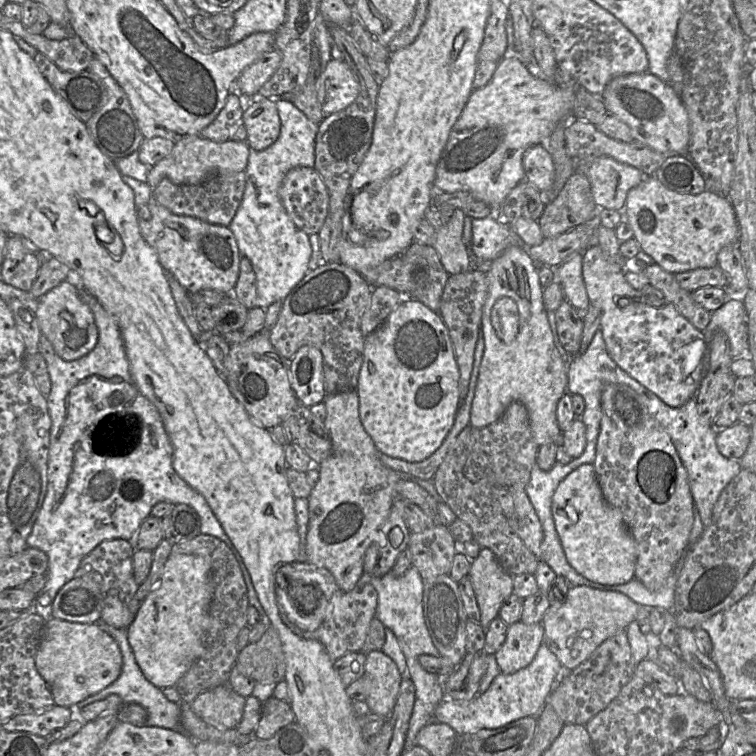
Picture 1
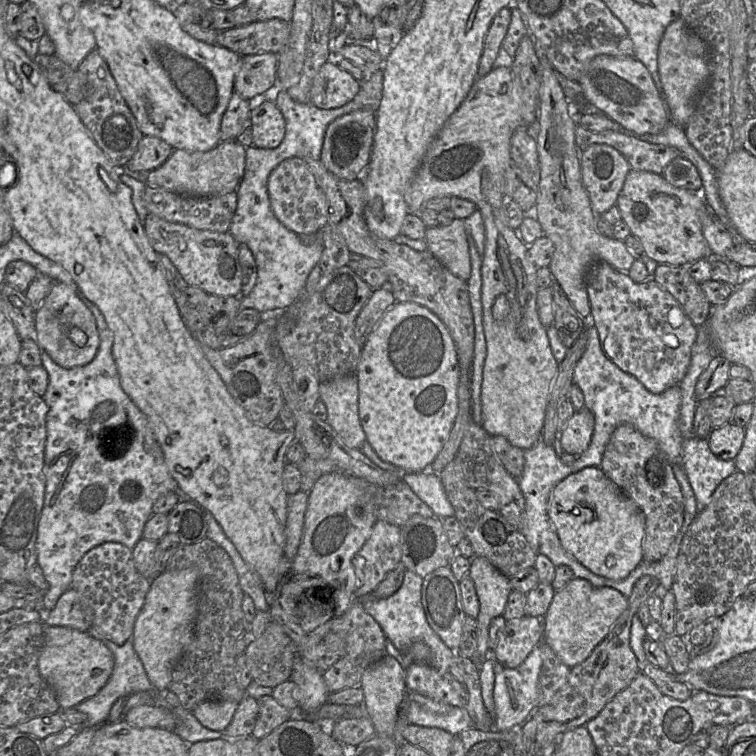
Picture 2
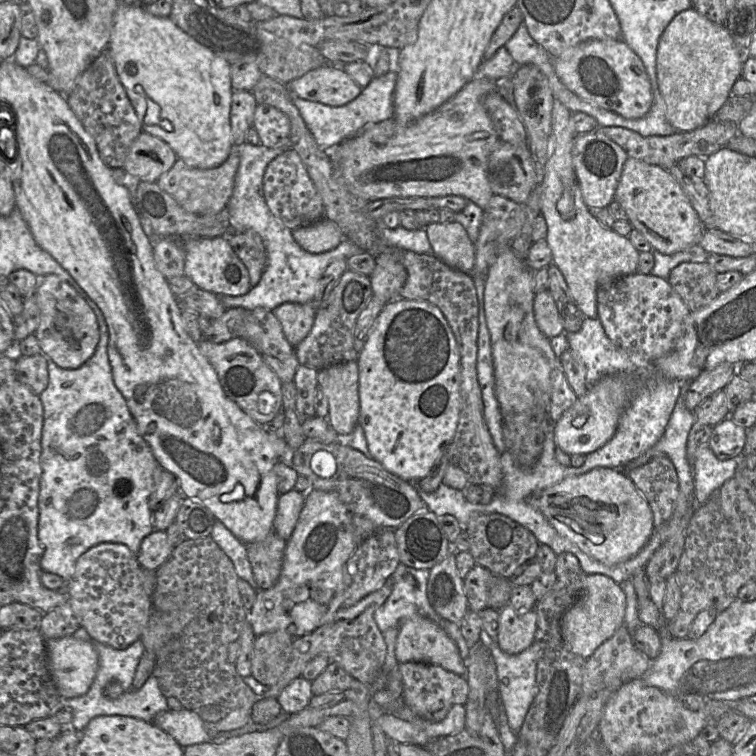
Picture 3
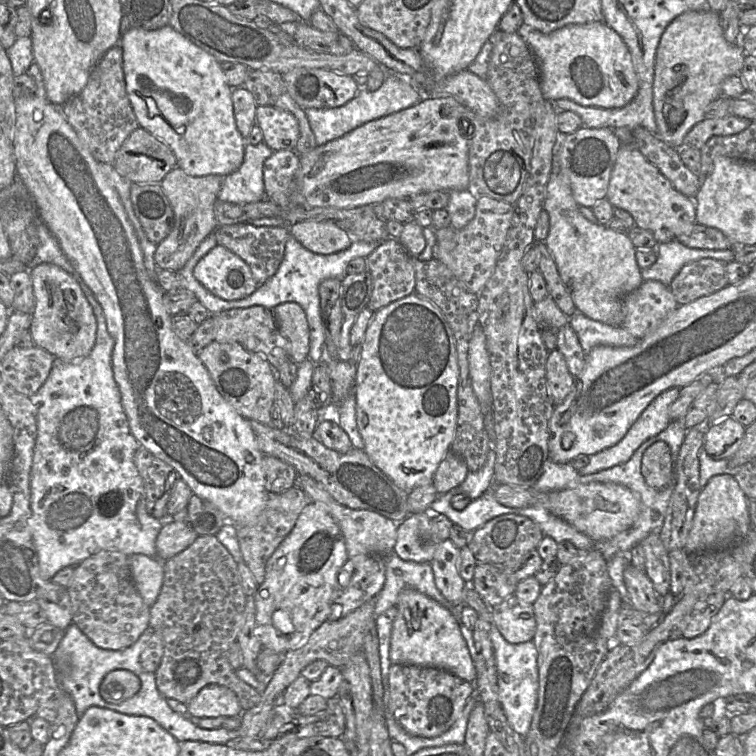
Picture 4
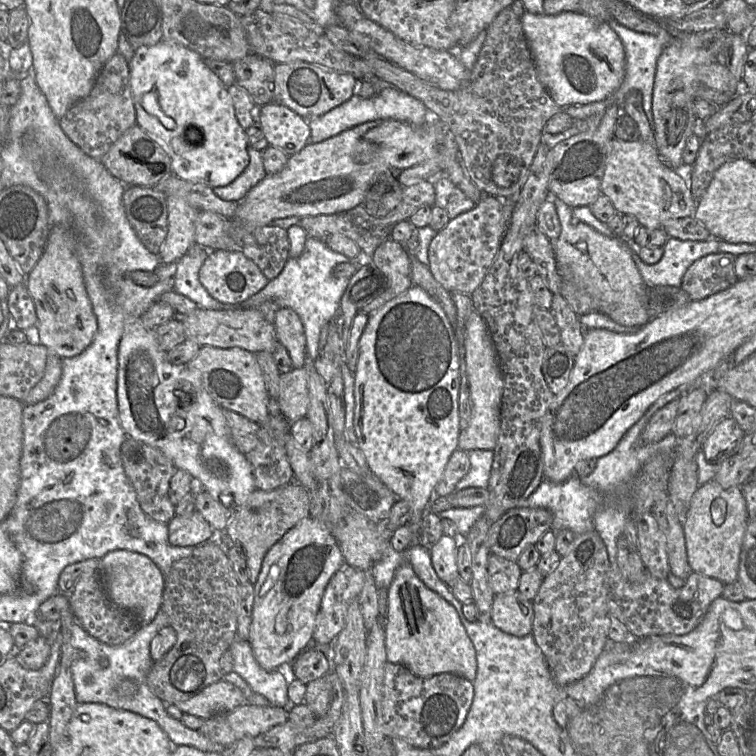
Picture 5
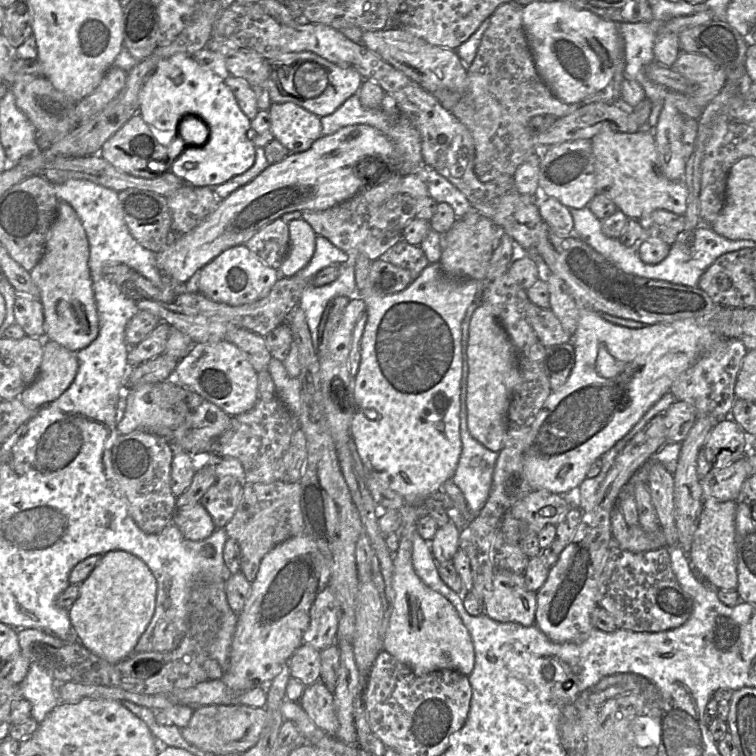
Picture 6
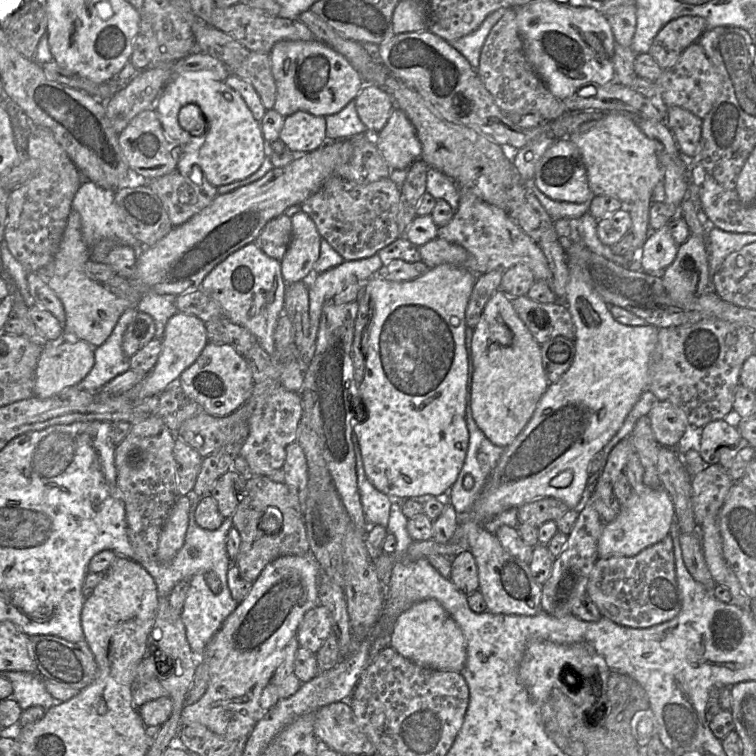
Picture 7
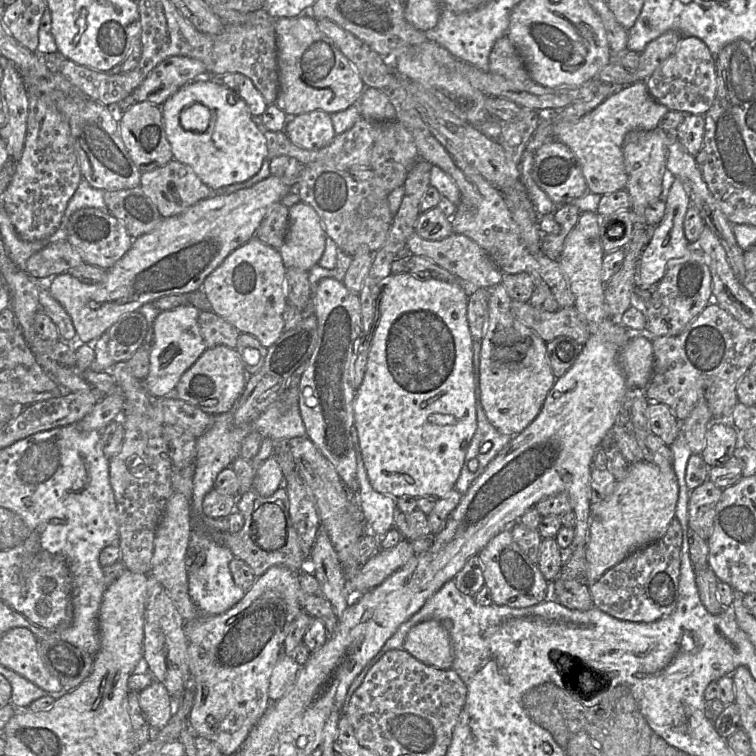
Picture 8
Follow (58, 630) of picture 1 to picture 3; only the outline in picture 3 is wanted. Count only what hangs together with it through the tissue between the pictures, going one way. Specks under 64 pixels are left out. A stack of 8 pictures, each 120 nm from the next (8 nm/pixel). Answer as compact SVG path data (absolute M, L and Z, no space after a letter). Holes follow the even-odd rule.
M67 636L46 641L47 663L64 699L85 695L98 671L99 656L89 642Z

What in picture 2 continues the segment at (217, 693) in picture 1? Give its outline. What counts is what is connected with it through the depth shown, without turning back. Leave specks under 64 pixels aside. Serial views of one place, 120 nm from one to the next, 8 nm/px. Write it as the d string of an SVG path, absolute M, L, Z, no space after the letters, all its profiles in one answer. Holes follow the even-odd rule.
M204 701L198 704L192 714L206 728L224 732L230 724L238 703L230 701Z

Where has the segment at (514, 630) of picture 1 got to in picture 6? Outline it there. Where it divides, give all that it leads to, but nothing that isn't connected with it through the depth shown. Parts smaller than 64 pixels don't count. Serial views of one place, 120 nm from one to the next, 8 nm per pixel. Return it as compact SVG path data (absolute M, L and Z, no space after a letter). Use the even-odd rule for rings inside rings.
M494 566L492 590L484 599L483 613L498 622L515 622L523 626L531 626L535 624L536 607L536 592L526 588L524 574L496 570Z

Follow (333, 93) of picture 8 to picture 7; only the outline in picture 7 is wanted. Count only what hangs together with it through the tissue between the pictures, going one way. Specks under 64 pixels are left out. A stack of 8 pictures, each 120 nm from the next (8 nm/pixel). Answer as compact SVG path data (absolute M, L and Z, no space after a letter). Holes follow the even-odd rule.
M317 39L279 41L274 44L269 56L276 84L273 109L283 117L297 111L324 117L336 114L350 101L355 100L365 85L360 74L347 59Z

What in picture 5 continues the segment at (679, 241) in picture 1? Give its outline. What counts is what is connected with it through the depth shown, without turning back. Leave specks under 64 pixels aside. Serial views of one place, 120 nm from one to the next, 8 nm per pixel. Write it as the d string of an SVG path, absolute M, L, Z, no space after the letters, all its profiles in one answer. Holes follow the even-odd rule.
M615 137L609 143L601 194L608 197L616 213L632 215L640 226L657 229L669 219L694 216L696 200L683 171L675 171L664 163L655 145L641 139L633 142Z

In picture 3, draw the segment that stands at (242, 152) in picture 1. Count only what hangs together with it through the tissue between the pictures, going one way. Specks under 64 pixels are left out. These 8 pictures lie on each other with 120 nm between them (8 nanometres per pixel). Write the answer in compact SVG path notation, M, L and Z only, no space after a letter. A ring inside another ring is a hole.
M236 147L232 149L228 158L221 165L211 169L193 168L178 158L168 171L157 179L156 183L185 211L193 214L216 214L227 206L232 195L239 162Z

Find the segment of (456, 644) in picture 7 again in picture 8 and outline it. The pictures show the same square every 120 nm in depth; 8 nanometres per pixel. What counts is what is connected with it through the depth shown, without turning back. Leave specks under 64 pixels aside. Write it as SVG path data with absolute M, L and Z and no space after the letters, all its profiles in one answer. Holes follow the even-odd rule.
M436 620L423 621L413 626L402 649L425 665L441 670L452 667L454 654L449 634Z

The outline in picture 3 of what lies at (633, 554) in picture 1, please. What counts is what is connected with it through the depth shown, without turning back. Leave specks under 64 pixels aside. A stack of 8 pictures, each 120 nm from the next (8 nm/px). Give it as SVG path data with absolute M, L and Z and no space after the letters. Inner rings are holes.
M597 467L587 473L567 477L561 482L533 493L527 502L539 510L559 534L584 553L606 565L614 565L634 556L649 540L654 526L653 513L635 484L620 469Z

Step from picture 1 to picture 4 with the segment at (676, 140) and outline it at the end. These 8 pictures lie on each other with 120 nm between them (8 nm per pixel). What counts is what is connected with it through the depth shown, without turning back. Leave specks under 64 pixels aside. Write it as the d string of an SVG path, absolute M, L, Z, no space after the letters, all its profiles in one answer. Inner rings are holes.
M606 23L568 25L544 34L522 24L518 34L531 51L545 100L569 99L583 106L621 108L638 92L638 78L630 51L619 34Z

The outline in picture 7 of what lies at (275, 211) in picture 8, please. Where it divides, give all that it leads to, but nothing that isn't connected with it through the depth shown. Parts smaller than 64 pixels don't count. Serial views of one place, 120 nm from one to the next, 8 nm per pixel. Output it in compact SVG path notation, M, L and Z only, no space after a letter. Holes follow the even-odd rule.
M284 213L268 221L254 243L268 257L282 261L291 239L291 218Z

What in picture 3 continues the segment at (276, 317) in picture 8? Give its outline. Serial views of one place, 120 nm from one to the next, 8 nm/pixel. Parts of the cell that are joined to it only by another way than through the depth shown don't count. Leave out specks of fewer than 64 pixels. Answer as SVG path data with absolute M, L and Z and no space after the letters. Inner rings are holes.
M228 237L180 238L185 249L185 276L194 285L217 296L242 296L251 290L249 272L228 242Z

